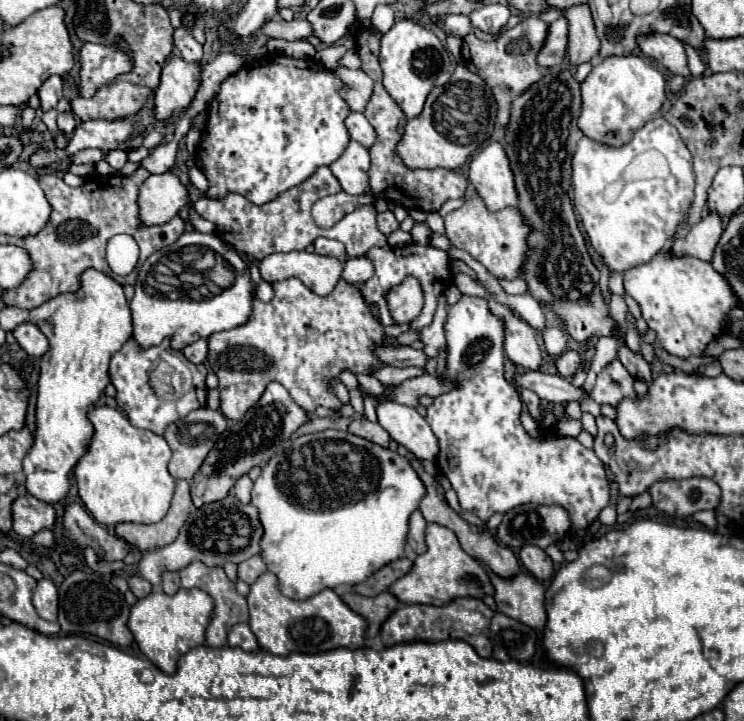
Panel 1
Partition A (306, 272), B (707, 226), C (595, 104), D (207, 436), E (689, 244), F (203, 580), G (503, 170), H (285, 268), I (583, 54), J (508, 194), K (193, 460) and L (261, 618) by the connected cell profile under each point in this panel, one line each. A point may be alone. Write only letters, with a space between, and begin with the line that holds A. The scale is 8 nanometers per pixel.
A H
B E
C
D K
F
G J
I
L

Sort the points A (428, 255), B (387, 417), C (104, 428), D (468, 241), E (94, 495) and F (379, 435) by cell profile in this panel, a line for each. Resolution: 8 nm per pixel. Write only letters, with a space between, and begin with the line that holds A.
A
B
C E
D
F

